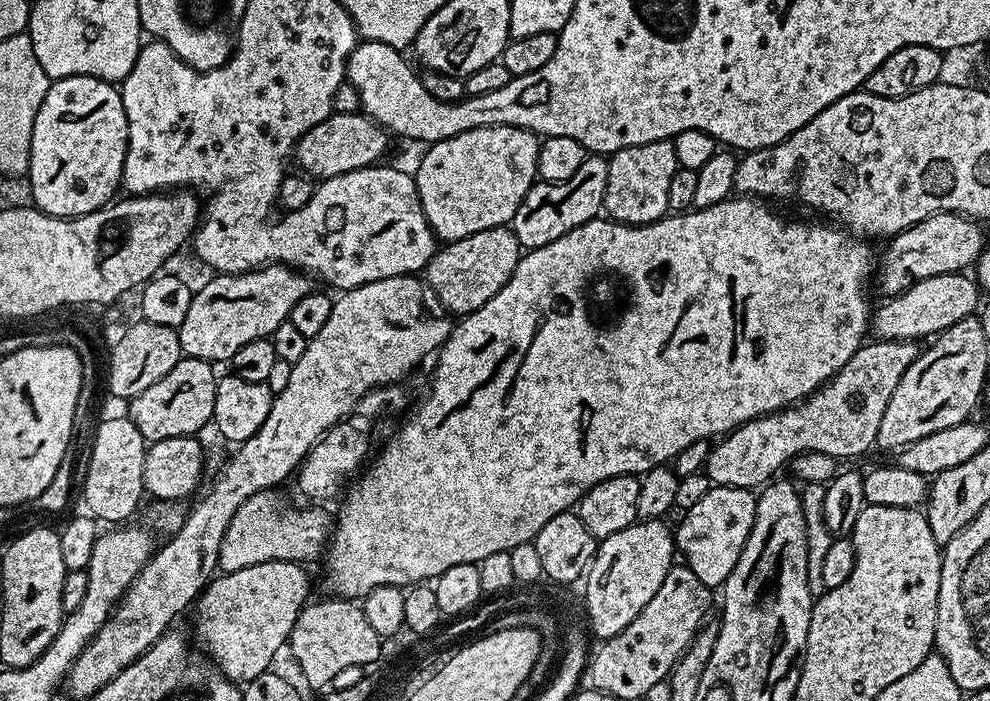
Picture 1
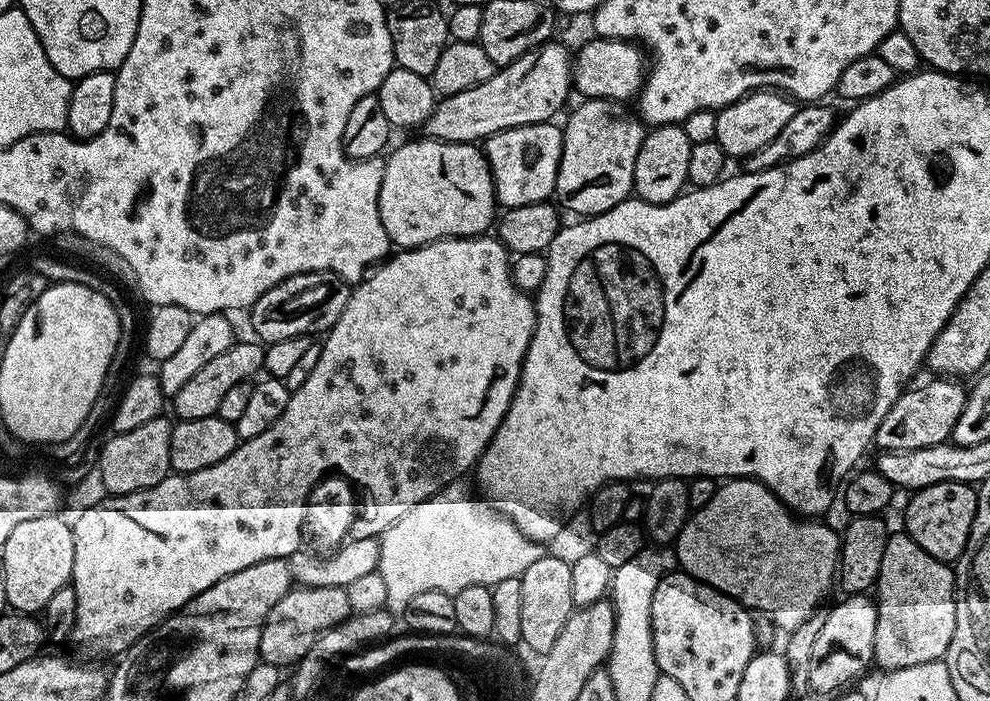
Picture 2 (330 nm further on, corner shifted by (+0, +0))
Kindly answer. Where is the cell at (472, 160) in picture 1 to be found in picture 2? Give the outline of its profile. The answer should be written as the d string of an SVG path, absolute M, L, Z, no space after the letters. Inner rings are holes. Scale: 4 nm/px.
M412 140L401 148L391 149L392 157L384 160L382 190L378 194L378 214L386 226L389 241L397 249L421 248L435 240L451 236L483 236L498 216L492 171L483 151L475 143L451 144L445 140Z

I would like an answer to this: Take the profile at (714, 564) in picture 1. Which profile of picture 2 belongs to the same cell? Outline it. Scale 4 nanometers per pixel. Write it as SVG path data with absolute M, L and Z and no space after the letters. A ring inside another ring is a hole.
M732 478L727 482L721 483L716 489L714 498L710 498L710 502L706 502L704 508L699 509L681 527L678 539L674 544L674 551L679 567L692 576L695 580L701 580L704 584L709 584L712 588L717 588L722 594L726 594L730 598L734 598L738 603L743 604L749 610L755 610L757 613L765 612L772 619L772 624L776 628L781 628L784 634L793 632L802 626L802 622L806 622L821 607L820 599L828 592L828 587L833 587L834 581L838 576L838 561L840 559L840 541L841 537L828 524L820 524L816 518L797 518L785 506L782 501L765 484L751 478Z

